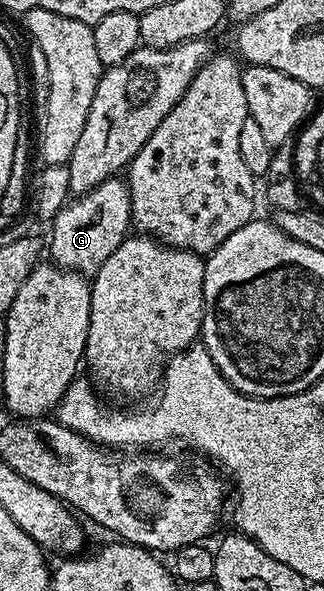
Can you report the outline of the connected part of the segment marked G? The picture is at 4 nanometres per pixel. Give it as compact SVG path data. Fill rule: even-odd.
M110 177L85 195L67 201L54 216L50 222L49 257L67 271L93 276L129 235L132 219L129 185L119 177Z

